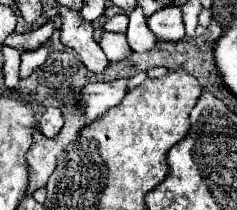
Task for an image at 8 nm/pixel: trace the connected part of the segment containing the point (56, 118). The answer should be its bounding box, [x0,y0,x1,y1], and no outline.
[39,107,63,139]

